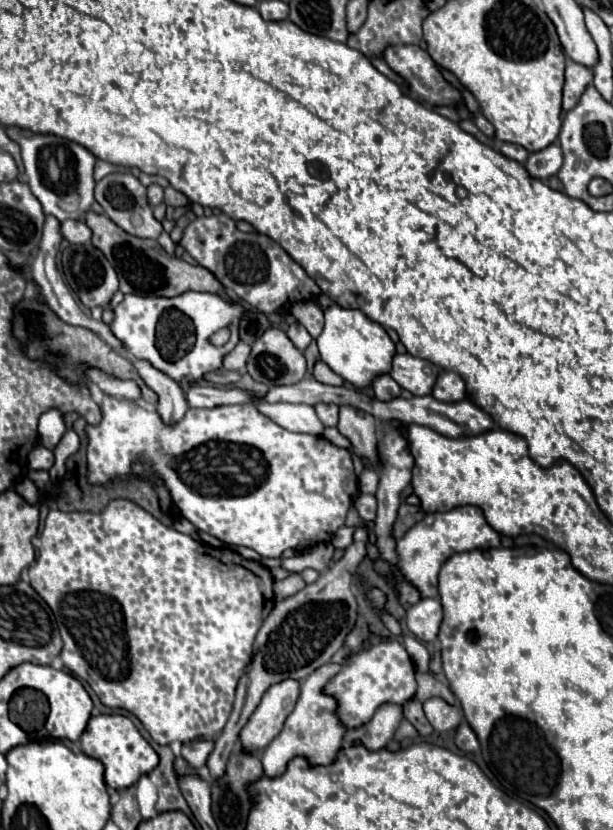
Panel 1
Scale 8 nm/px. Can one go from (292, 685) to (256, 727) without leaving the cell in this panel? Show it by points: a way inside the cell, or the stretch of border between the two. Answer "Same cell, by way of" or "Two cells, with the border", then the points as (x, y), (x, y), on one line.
Same cell, by way of (274, 702)

